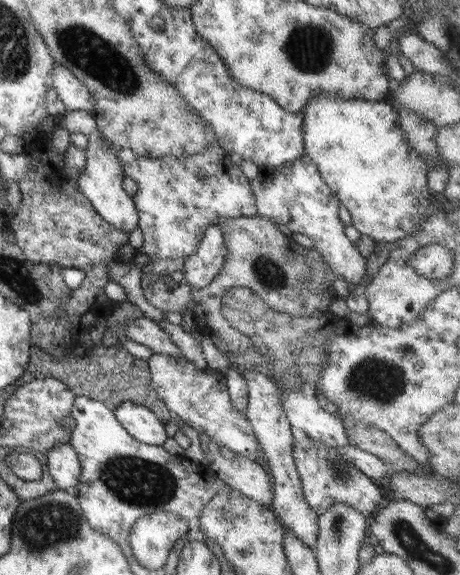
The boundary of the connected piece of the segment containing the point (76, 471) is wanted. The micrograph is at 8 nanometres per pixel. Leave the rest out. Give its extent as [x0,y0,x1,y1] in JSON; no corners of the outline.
[46,442,81,491]

